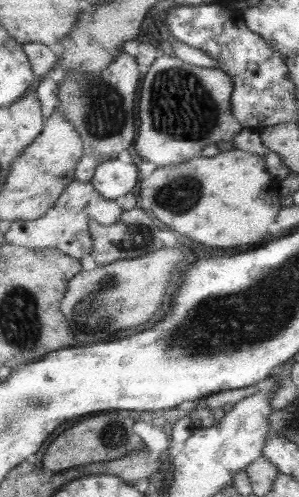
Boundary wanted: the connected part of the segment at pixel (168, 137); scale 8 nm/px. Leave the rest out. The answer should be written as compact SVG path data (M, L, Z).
M163 50L151 66L149 73L143 76L140 85L138 101L141 99L139 101L141 127L138 127L135 143L137 154L154 162L157 167L176 166L201 156L207 145L213 145L219 141L233 141L233 137L245 128L233 114L232 97L235 86L232 76L221 68L197 67Z

